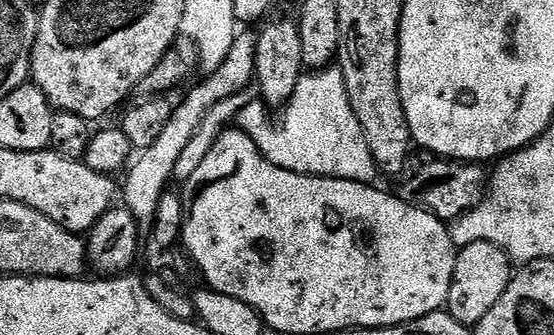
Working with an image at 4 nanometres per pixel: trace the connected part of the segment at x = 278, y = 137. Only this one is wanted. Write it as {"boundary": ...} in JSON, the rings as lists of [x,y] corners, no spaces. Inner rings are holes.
{"boundary":[[[325,67],[315,71],[308,71],[303,74],[298,83],[298,87],[294,87],[294,95],[290,95],[288,104],[284,106],[280,117],[275,121],[273,110],[269,109],[263,101],[259,99],[249,100],[246,107],[242,107],[238,118],[238,127],[244,133],[250,135],[250,139],[254,139],[254,143],[258,147],[258,151],[262,151],[262,155],[270,163],[274,163],[278,167],[282,167],[286,171],[294,171],[295,173],[305,173],[311,177],[337,177],[338,179],[350,179],[351,181],[375,182],[378,177],[378,170],[374,163],[374,155],[370,155],[370,147],[366,147],[366,135],[362,135],[362,123],[358,123],[358,119],[354,116],[354,107],[350,107],[350,95],[346,95],[346,79],[342,79],[342,71],[338,67]]]}

